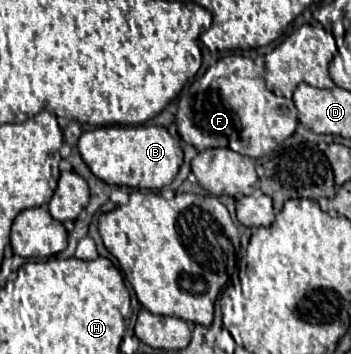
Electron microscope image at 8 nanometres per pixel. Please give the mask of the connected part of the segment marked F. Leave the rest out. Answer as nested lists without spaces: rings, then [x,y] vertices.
[[[228,55],[222,57],[216,65],[212,65],[202,79],[192,81],[192,85],[180,95],[178,99],[178,113],[176,113],[176,125],[180,137],[194,145],[198,151],[210,149],[210,147],[232,147],[240,155],[248,157],[264,157],[272,153],[284,139],[288,139],[296,127],[298,127],[298,111],[292,103],[292,99],[278,97],[264,85],[264,69],[258,67],[250,57],[242,55]]]

